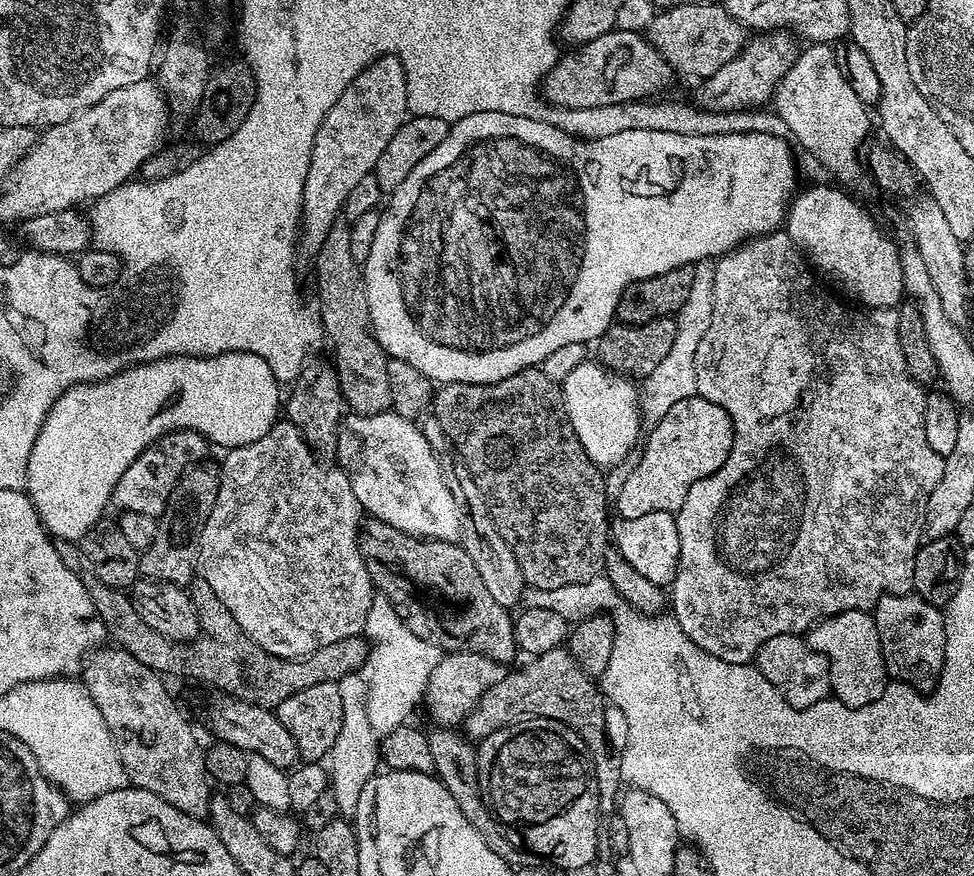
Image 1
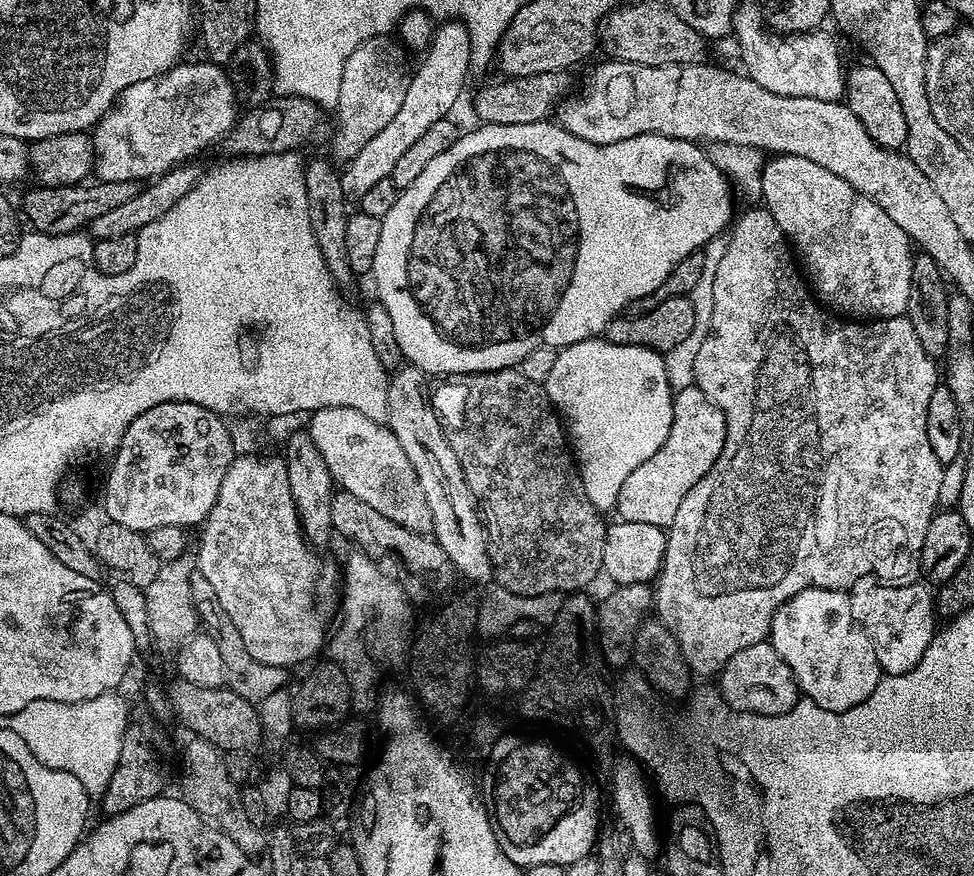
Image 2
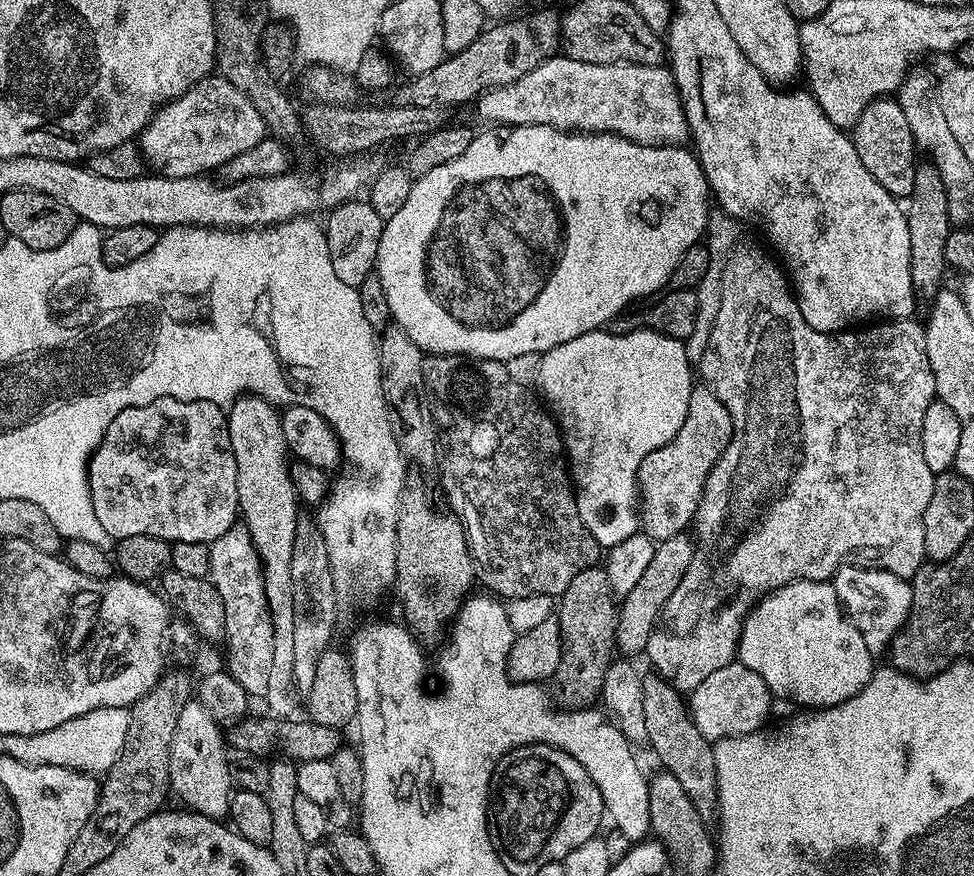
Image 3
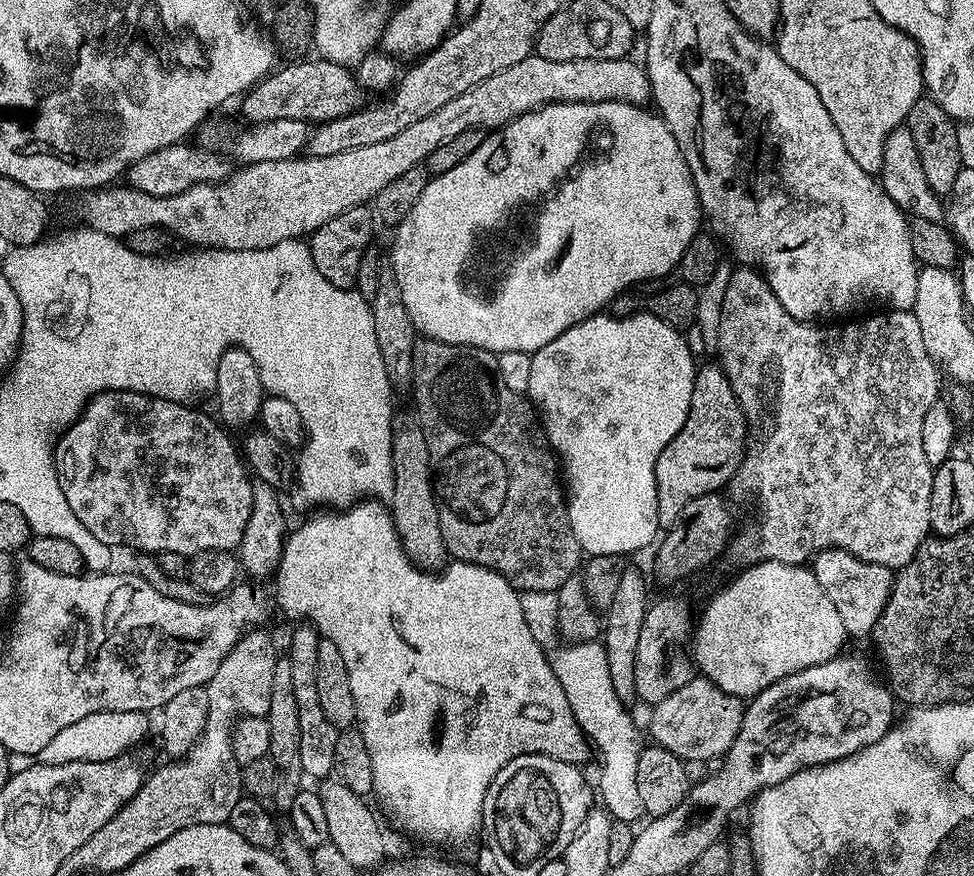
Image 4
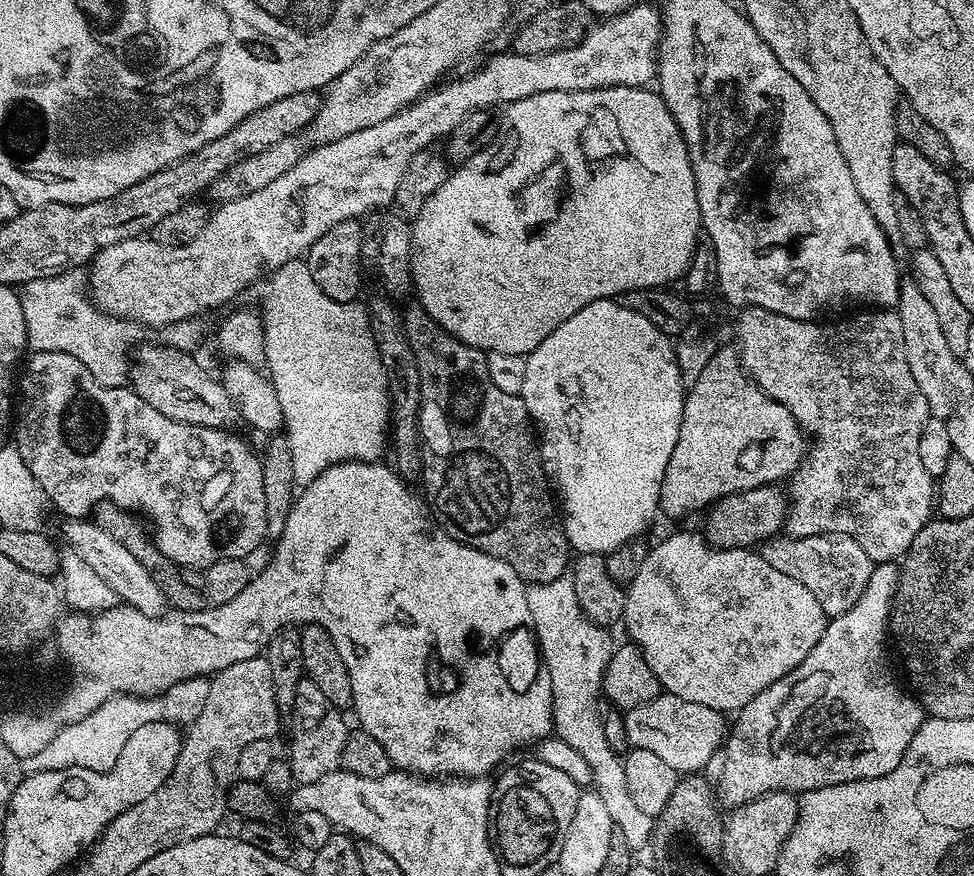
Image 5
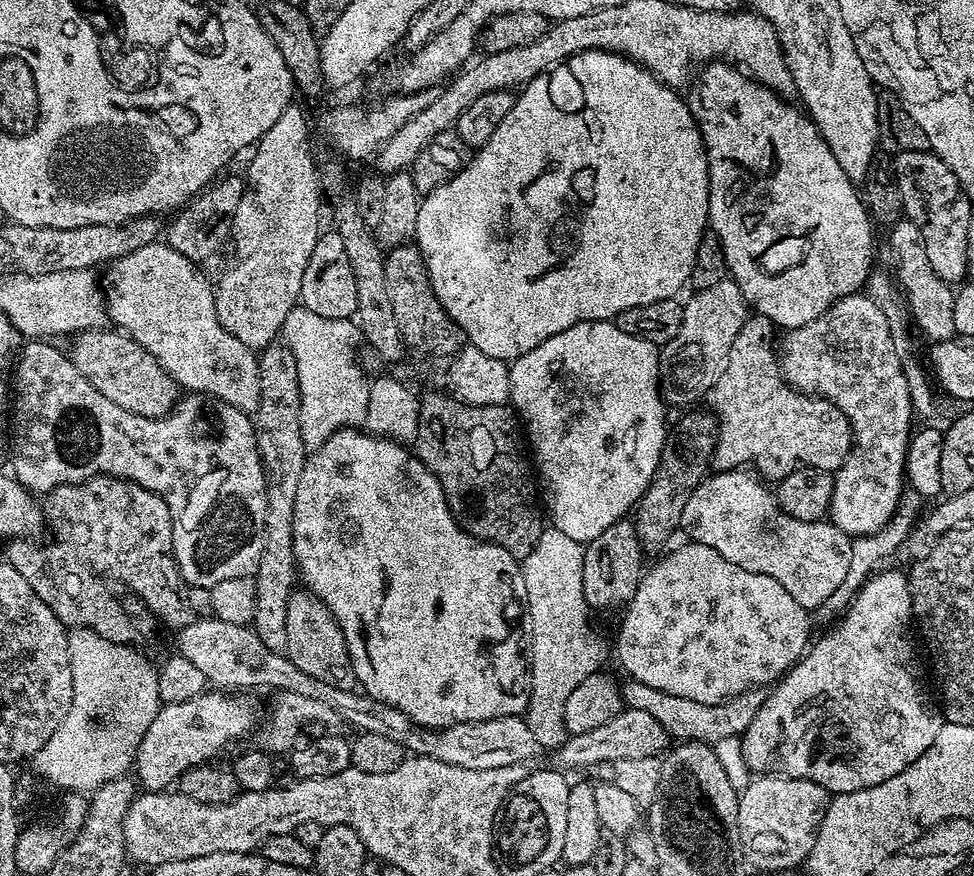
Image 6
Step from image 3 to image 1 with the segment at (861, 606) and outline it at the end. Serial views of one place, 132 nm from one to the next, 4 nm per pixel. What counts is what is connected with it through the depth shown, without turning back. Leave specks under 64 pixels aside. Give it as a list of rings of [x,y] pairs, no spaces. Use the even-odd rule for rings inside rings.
[[[915,594],[886,595],[876,603],[874,615],[889,677],[909,684],[922,694],[931,692],[945,664],[943,611]]]

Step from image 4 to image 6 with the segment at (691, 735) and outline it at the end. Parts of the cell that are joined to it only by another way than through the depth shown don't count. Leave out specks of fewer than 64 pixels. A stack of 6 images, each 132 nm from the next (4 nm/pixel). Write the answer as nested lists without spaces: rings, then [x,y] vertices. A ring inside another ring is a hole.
[[[625,707],[624,711],[610,718],[610,722],[602,722],[602,726],[597,726],[586,734],[569,735],[565,743],[555,749],[551,756],[553,762],[556,763],[553,765],[557,769],[584,768],[588,770],[591,769],[592,764],[598,762],[660,756],[669,747],[668,743],[670,744],[668,731],[660,725],[658,718],[654,718],[654,714],[646,714],[646,710]]]

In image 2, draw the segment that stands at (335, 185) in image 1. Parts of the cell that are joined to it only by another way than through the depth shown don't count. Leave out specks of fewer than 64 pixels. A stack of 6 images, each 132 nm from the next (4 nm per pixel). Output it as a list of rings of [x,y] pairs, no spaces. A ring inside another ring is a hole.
[[[388,34],[372,36],[359,44],[350,58],[346,58],[338,102],[334,109],[334,131],[330,136],[331,155],[337,161],[340,159],[341,162],[347,162],[355,158],[362,146],[378,131],[385,129],[394,114],[401,109],[410,77],[410,66],[408,68],[408,60],[404,57],[405,49],[395,40],[396,45],[392,38]]]

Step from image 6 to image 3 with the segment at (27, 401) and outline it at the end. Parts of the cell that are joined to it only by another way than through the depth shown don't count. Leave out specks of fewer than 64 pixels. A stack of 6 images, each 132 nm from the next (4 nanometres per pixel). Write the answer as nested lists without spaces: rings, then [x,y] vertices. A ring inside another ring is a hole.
[[[163,396],[152,400],[148,404],[139,404],[133,408],[122,410],[110,422],[102,442],[92,452],[88,460],[88,486],[90,488],[90,502],[94,502],[94,515],[106,534],[110,534],[113,541],[119,542],[131,536],[149,536],[150,538],[162,538],[172,544],[182,542],[198,542],[199,544],[211,544],[212,541],[222,538],[238,522],[240,503],[238,502],[238,470],[234,466],[234,450],[230,446],[230,434],[228,433],[228,417],[221,405],[209,400],[179,400]]]

